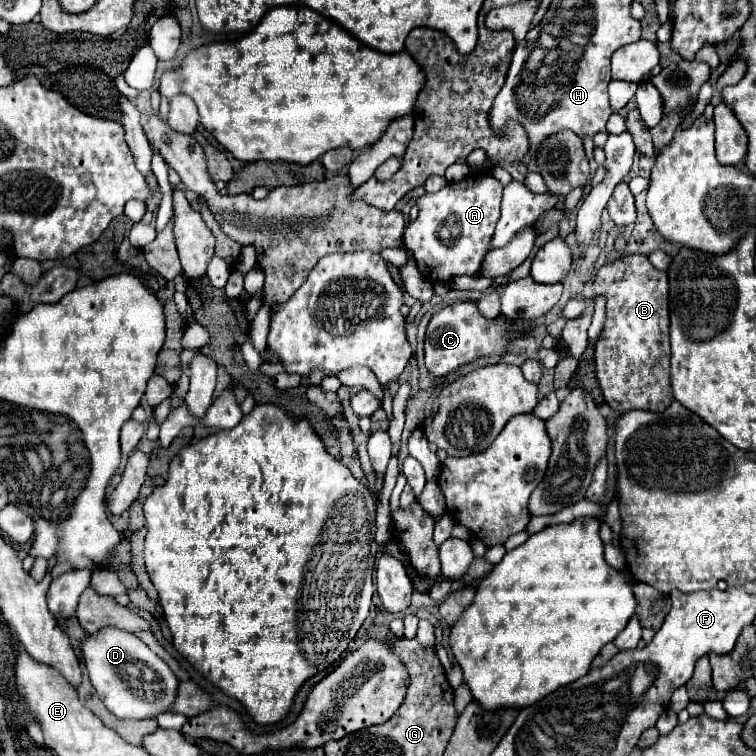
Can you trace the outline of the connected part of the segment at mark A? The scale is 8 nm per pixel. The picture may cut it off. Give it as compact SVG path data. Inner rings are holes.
M471 172L461 182L447 184L435 194L417 198L419 216L405 228L403 242L413 252L419 272L425 278L449 282L453 276L475 276L479 272L499 218L501 192L503 186L491 172Z

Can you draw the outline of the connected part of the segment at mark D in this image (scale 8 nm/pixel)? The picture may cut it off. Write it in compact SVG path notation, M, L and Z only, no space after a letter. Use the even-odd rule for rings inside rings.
M117 628L99 630L99 634L87 636L81 642L81 650L93 688L97 690L107 710L113 712L117 718L121 720L157 718L159 714L169 712L173 702L177 700L179 680L175 678L171 668L157 654L153 654L147 648L147 644L139 640L135 634ZM135 666L141 666L141 674L133 674Z

